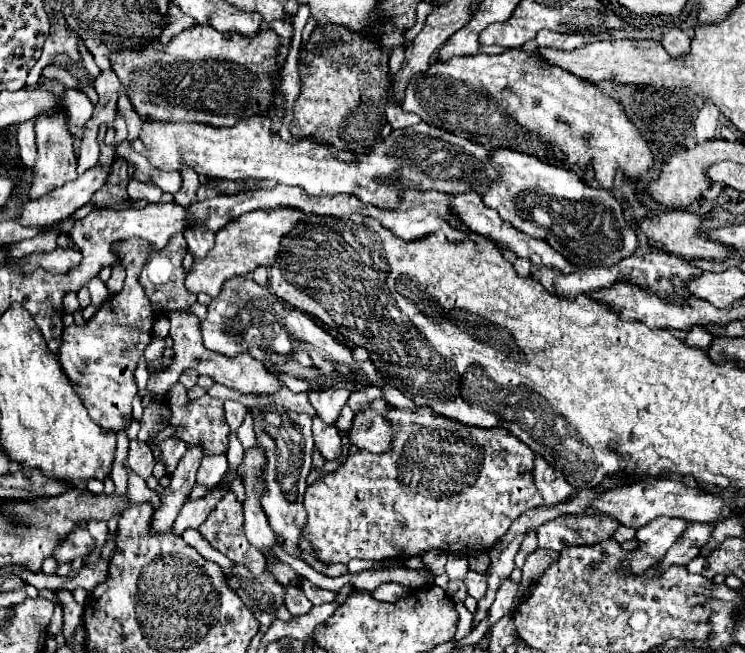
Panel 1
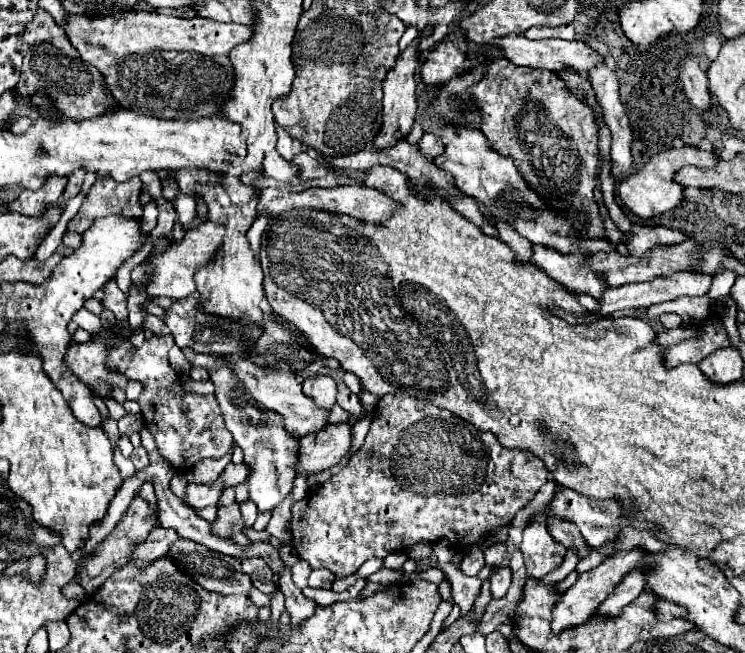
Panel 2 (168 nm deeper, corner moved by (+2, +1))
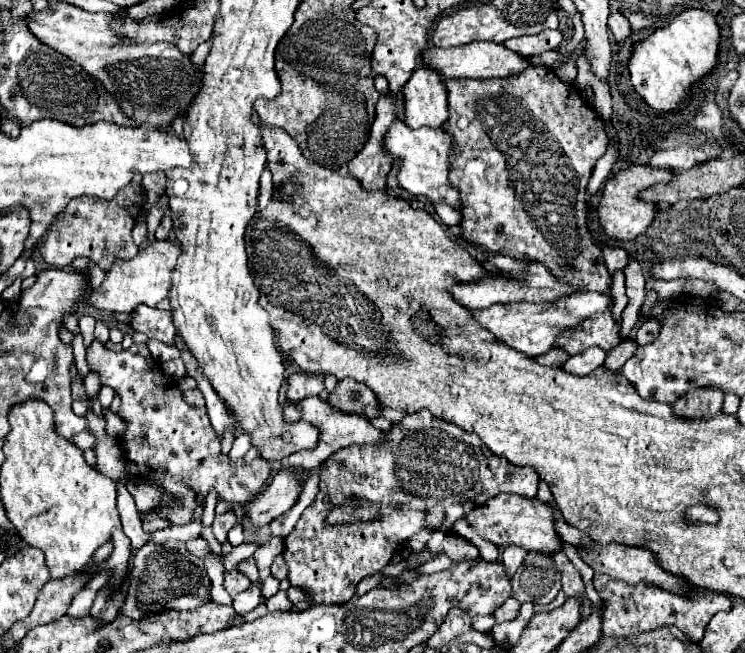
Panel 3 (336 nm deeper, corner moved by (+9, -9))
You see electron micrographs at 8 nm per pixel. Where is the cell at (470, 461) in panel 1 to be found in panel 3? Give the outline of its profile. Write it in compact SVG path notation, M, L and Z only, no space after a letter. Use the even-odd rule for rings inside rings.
M429 410L407 414L389 430L389 440L385 440L381 448L349 446L341 448L325 460L317 498L303 510L293 532L285 538L283 558L289 566L287 580L291 582L291 586L301 588L315 604L345 604L355 596L355 588L365 576L377 574L389 564L401 542L407 542L413 534L427 530L425 506L463 506L467 500L475 500L477 506L501 492L535 498L537 484L539 476L533 474L531 468L513 468L513 464L509 464L503 456L495 456L493 452L489 452L489 448L479 442L477 434L469 434L457 424L435 418ZM349 492L357 492L357 496L365 496L365 500L377 500L377 504L381 504L381 520L377 520L377 524L355 524L353 528L325 528L325 516L329 514L329 508L333 508L333 504L337 504L341 496L349 496Z

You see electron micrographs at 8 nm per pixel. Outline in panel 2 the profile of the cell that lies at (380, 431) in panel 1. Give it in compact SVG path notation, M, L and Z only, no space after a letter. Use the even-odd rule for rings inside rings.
M348 422L328 424L324 430L300 438L298 474L314 474L338 464L352 448L352 428Z

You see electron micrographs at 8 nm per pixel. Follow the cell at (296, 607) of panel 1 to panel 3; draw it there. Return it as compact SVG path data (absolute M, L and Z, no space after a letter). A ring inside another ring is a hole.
M231 570L231 572L225 574L223 586L225 586L225 590L229 592L229 596L237 596L239 592L247 590L247 588L251 586L251 582L249 582L249 578L243 576L239 570Z

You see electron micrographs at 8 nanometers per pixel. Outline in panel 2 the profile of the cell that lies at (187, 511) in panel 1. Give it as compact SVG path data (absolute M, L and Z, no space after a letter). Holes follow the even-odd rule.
M156 526L152 530L152 534L136 548L134 552L134 560L138 564L146 564L150 560L156 560L156 556L164 556L164 552L170 550L170 546L178 540L178 532L172 530L172 528L164 528L164 526Z

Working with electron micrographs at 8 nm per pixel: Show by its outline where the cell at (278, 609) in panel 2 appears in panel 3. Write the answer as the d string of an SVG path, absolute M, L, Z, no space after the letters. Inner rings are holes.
M253 557L243 560L241 563L239 563L237 569L246 575L251 582L256 582L258 586L262 588L263 582L259 580L258 568Z

